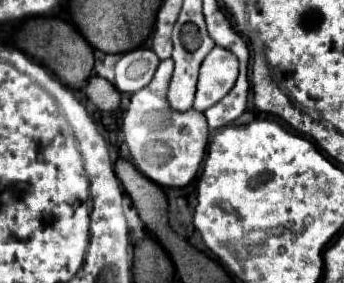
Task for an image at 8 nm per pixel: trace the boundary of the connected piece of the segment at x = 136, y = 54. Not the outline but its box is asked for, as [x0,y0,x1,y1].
[115,48,159,94]

